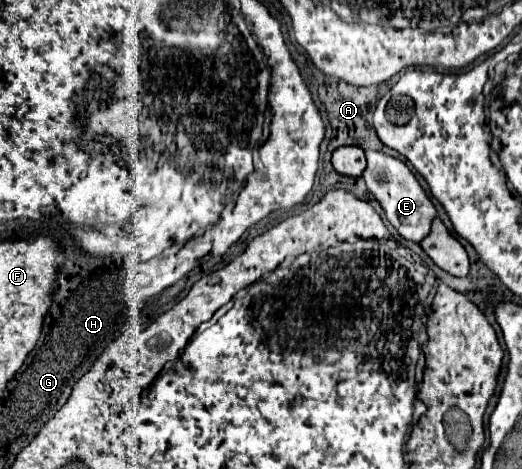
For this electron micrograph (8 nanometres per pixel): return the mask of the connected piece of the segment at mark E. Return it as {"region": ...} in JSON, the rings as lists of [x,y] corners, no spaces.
{"region":[[[366,152],[366,170],[362,172],[362,178],[368,186],[368,190],[374,194],[374,198],[380,202],[380,206],[386,212],[388,222],[400,232],[402,238],[420,242],[430,232],[430,224],[436,218],[436,208],[414,178],[414,174],[408,170],[408,166],[384,152]]]}

